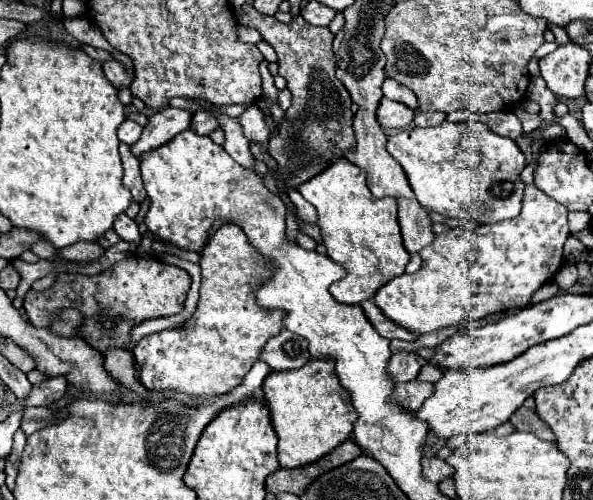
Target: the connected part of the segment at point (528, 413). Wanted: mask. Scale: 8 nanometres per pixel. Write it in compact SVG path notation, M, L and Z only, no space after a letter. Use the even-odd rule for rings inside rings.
M526 399L524 407L520 407L512 417L510 423L516 427L516 431L530 431L534 435L538 435L540 439L548 439L554 441L554 433L550 431L550 427L538 417L536 409L534 409L534 399Z

